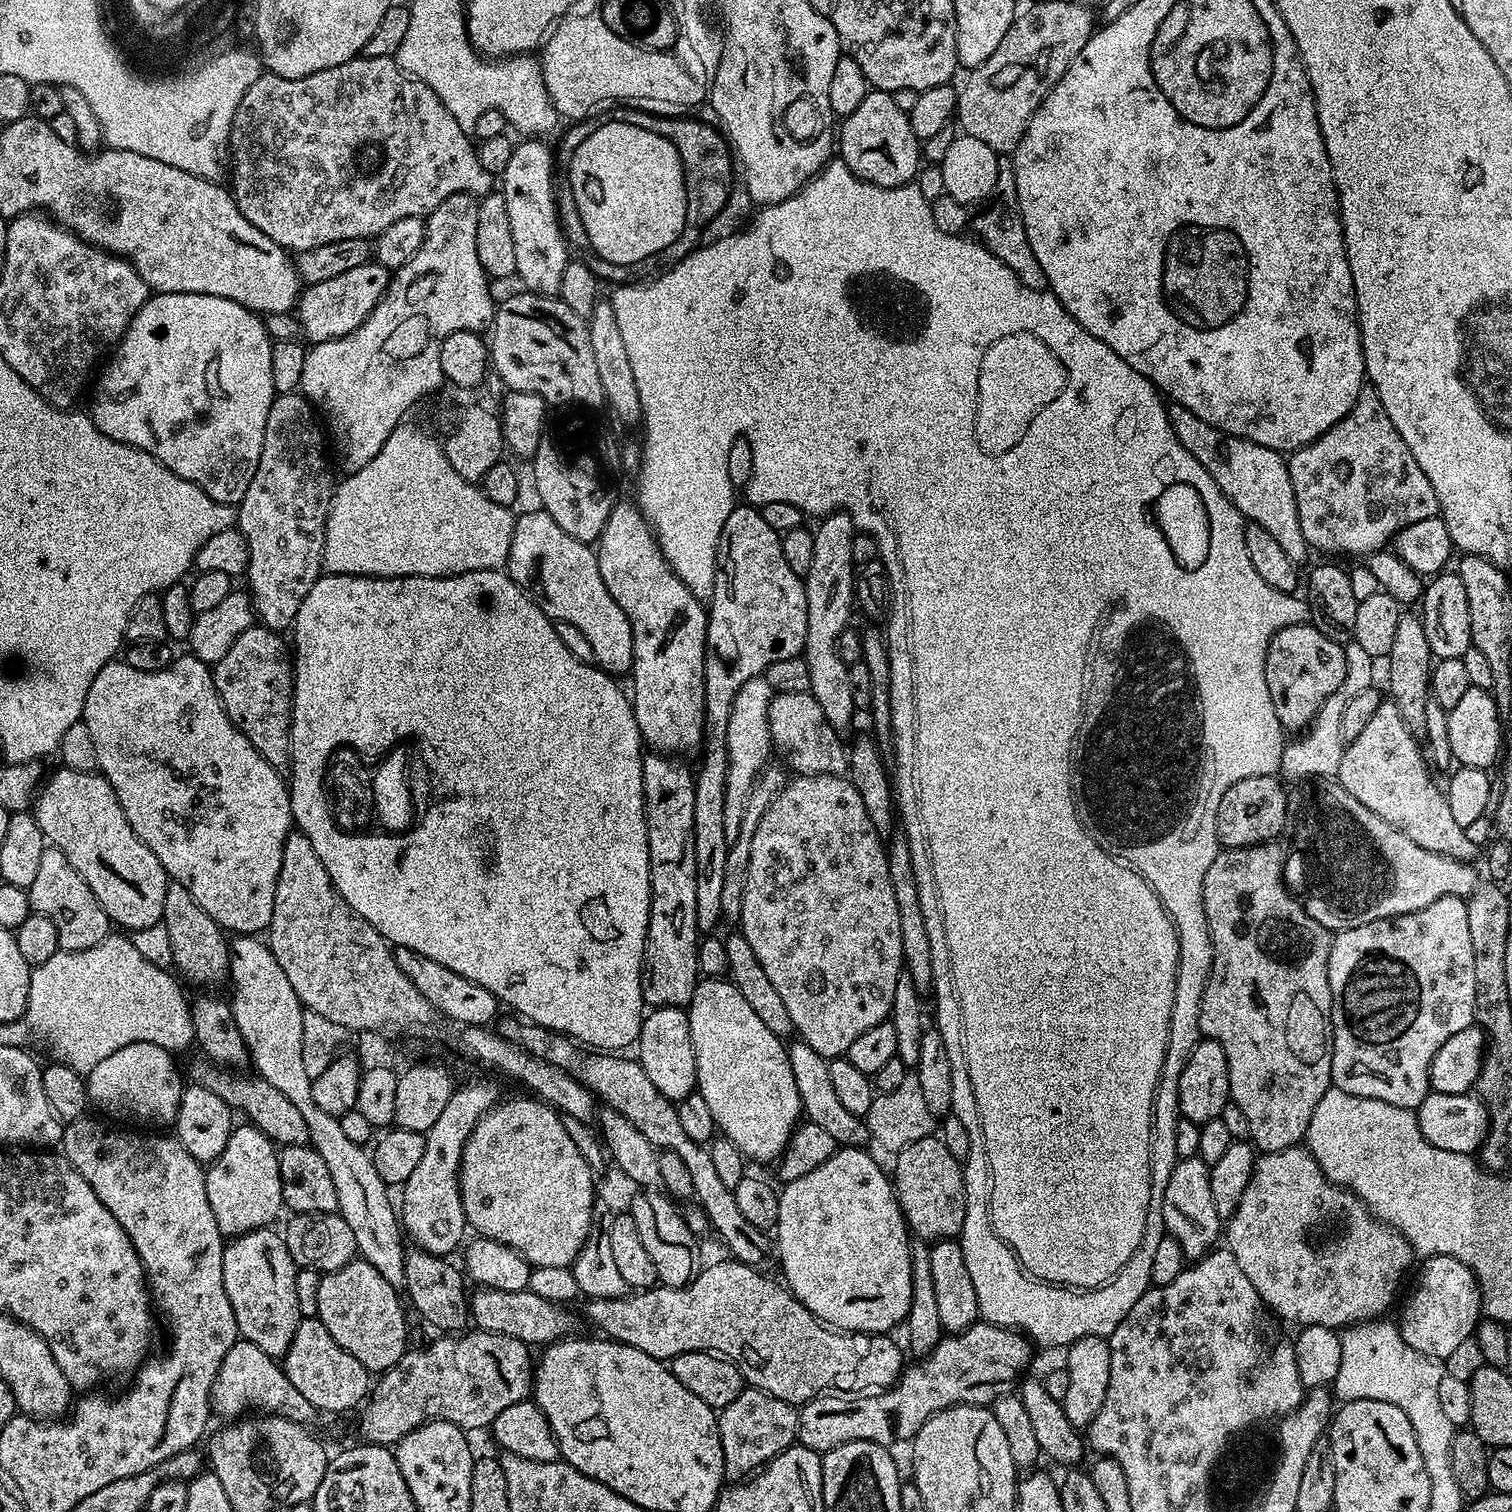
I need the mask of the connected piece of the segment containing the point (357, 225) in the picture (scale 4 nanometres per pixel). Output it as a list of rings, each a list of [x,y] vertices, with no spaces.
[[[361,54],[338,66],[330,66],[330,70],[306,74],[306,78],[282,78],[278,74],[265,71],[251,84],[250,90],[242,94],[242,102],[238,102],[238,110],[234,114],[234,122],[228,135],[228,148],[230,164],[232,160],[230,191],[236,199],[238,210],[242,210],[246,222],[258,226],[258,230],[262,230],[266,238],[278,242],[280,248],[293,253],[305,252],[326,242],[375,238],[402,218],[427,218],[435,208],[442,206],[442,202],[446,202],[446,198],[450,198],[450,194],[468,192],[474,197],[483,198],[494,188],[494,177],[482,170],[482,162],[478,162],[477,145],[473,137],[464,132],[458,122],[454,122],[454,114],[450,114],[450,110],[442,106],[442,98],[438,98],[438,94],[434,94],[434,90],[430,90],[426,82],[415,80],[413,76],[402,71],[390,56],[370,58]]]

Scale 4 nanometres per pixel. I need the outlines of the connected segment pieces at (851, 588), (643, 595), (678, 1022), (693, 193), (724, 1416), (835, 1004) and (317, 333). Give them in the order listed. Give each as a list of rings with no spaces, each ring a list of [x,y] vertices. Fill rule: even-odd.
[[[831,512],[814,528],[814,559],[810,570],[802,577],[806,590],[806,642],[803,658],[810,666],[810,692],[822,706],[826,722],[837,732],[844,734],[858,716],[854,706],[854,686],[850,686],[849,665],[840,657],[840,636],[853,623],[856,598],[856,573],[858,571],[850,558],[850,546],[858,535],[858,529],[848,512]]]
[[[613,503],[612,513],[594,551],[598,558],[602,582],[606,582],[610,598],[614,598],[618,606],[622,606],[632,627],[634,650],[630,673],[630,699],[641,741],[656,754],[684,754],[680,752],[692,752],[695,748],[697,751],[704,739],[705,729],[704,654],[708,650],[708,613],[705,601],[694,598],[686,582],[682,582],[682,578],[674,574],[662,554],[659,542],[656,541],[651,524],[645,520],[635,503]]]
[[[652,1008],[642,1022],[639,1048],[638,1059],[642,1070],[646,1070],[658,1094],[673,1102],[679,1102],[697,1091],[694,1042],[690,1038],[690,1022],[684,1008]]]
[[[616,106],[610,113],[611,119],[620,120],[630,126],[642,126],[642,130],[650,130],[654,134],[662,134],[667,140],[676,145],[676,150],[684,163],[684,171],[688,181],[688,205],[686,206],[686,222],[684,223],[683,242],[671,244],[659,256],[651,256],[637,264],[611,264],[601,258],[592,249],[590,234],[586,234],[586,226],[582,226],[582,214],[578,214],[578,202],[574,202],[571,194],[560,194],[556,198],[556,211],[560,214],[560,229],[564,231],[564,239],[574,249],[575,255],[584,261],[586,266],[601,281],[613,280],[613,285],[619,286],[629,282],[648,278],[657,271],[656,264],[660,270],[667,270],[679,260],[688,255],[689,246],[695,245],[700,239],[704,227],[720,210],[726,206],[727,196],[734,187],[732,180],[732,164],[734,168],[734,152],[727,139],[719,131],[716,132],[708,124],[700,120],[691,120],[688,116],[655,116],[652,112],[643,112],[640,106]],[[684,243],[692,245],[684,245]],[[652,272],[652,273],[651,273]]]
[[[745,1387],[738,1398],[730,1402],[730,1406],[718,1412],[718,1434],[722,1442],[725,1477],[732,1482],[743,1481],[769,1464],[779,1452],[791,1448],[797,1443],[799,1417],[797,1405],[774,1398],[761,1388]]]
[[[797,775],[792,779],[776,795],[766,814],[762,814],[758,830],[754,830],[754,842],[750,842],[750,870],[746,874],[746,894],[742,898],[738,928],[743,932],[746,942],[750,942],[750,947],[754,949],[762,970],[766,970],[774,990],[781,996],[782,1006],[786,1006],[786,1014],[790,1014],[795,1035],[818,1050],[818,1054],[826,1058],[840,1058],[848,1053],[851,1044],[858,1037],[870,1030],[870,1026],[878,1026],[892,1015],[894,990],[898,986],[898,978],[905,971],[902,930],[898,927],[898,902],[894,902],[894,886],[890,886],[885,841],[875,832],[862,804],[862,797],[852,781],[844,776]]]
[[[369,262],[354,266],[354,270],[346,270],[346,274],[338,274],[338,278],[326,278],[326,282],[307,285],[301,291],[294,309],[302,336],[304,332],[303,339],[312,344],[321,344],[358,330],[358,326],[366,322],[374,306],[378,306],[388,288],[389,279],[389,269],[377,262]]]

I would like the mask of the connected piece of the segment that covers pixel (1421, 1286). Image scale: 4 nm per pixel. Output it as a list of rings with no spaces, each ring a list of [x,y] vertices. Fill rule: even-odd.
[[[1429,1256],[1423,1261],[1420,1273],[1404,1300],[1404,1309],[1400,1312],[1398,1327],[1402,1334],[1402,1342],[1418,1350],[1418,1354],[1429,1356],[1437,1362],[1447,1361],[1447,1356],[1452,1356],[1467,1340],[1473,1339],[1477,1325],[1482,1320],[1482,1309],[1480,1307],[1480,1290],[1476,1283],[1476,1276],[1458,1258],[1449,1256]]]

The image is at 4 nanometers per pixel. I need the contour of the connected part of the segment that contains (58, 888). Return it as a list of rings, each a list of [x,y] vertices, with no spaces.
[[[46,846],[42,850],[42,858],[34,882],[26,889],[28,901],[33,912],[42,914],[54,922],[58,929],[58,946],[62,952],[88,950],[90,946],[98,946],[110,934],[110,921],[106,910],[98,902],[94,890],[86,886],[82,874],[70,866],[66,854],[62,850]]]

